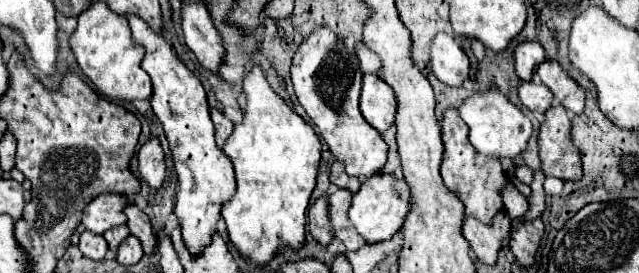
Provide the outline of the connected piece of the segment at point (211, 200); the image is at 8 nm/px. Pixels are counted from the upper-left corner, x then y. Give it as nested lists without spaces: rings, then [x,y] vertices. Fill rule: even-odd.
[[[127,16],[133,38],[145,46],[143,70],[151,76],[153,96],[151,106],[157,118],[165,128],[169,148],[173,154],[179,188],[175,198],[177,222],[183,232],[183,242],[193,256],[199,256],[205,246],[211,244],[213,234],[217,232],[217,222],[221,220],[221,208],[233,198],[235,192],[235,172],[231,160],[215,144],[215,128],[209,116],[207,94],[201,82],[187,70],[187,66],[177,58],[173,48],[143,20],[137,16]]]

